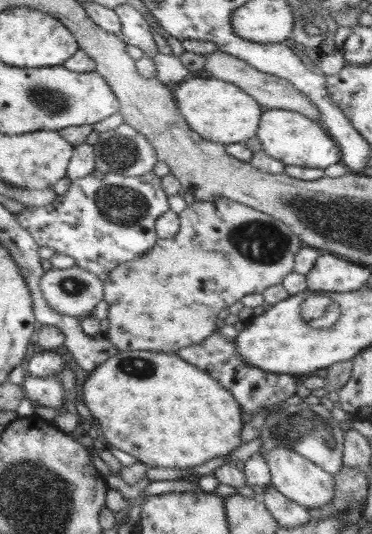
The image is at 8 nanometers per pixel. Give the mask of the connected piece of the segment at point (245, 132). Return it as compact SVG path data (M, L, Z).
M188 76L171 89L187 126L201 138L229 145L246 143L256 135L261 106L238 86L214 77Z

